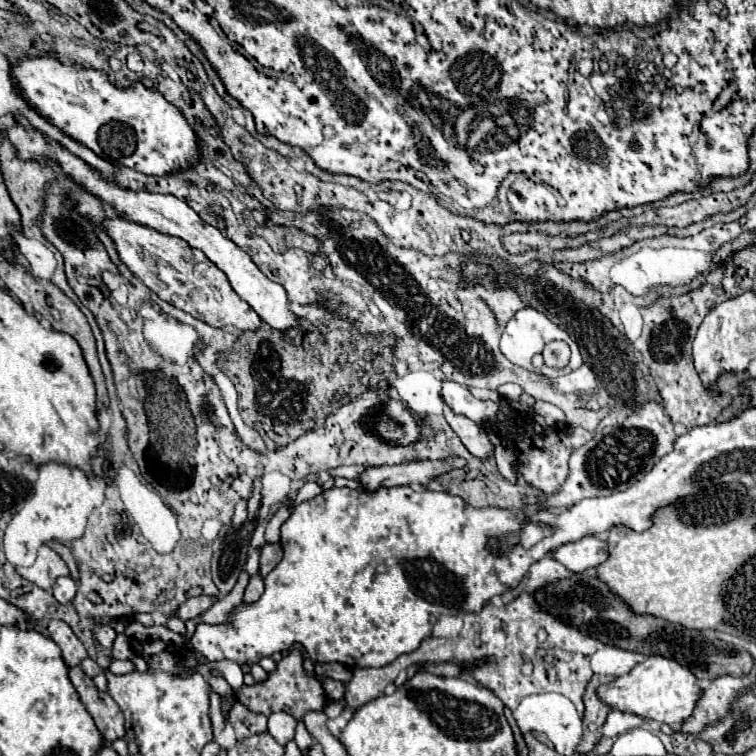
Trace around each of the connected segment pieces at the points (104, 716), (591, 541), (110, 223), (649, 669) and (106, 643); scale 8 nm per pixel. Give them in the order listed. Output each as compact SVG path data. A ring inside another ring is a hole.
M80 667L70 669L70 681L74 683L86 711L92 715L98 731L106 741L116 741L124 737L124 715L120 707L116 707L116 701L108 693L100 693L92 679L84 675Z
M584 537L572 543L560 545L556 551L552 551L552 557L562 563L572 573L582 573L590 567L600 565L608 559L608 547L604 541L596 537Z
M122 217L104 219L102 225L108 237L114 241L122 263L126 263L126 267L138 275L144 285L152 289L160 299L212 327L234 327L238 331L260 327L260 317L236 295L224 271L220 271L202 251L188 247L184 239L164 235L152 227L126 221Z
M646 657L628 675L622 675L612 683L600 685L596 689L598 699L608 707L624 713L634 713L644 719L654 719L672 727L682 725L692 715L700 693L702 689L696 685L696 677L678 661L666 657Z
M100 625L98 631L96 631L96 641L98 641L102 647L110 649L112 643L114 643L114 639L116 639L116 635L118 635L118 633L114 631L112 625Z

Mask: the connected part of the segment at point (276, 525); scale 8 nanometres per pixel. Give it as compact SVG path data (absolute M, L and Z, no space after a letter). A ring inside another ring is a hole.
M288 501L288 503L284 503L284 507L280 507L280 511L276 511L276 515L268 521L266 533L264 533L266 543L278 543L278 539L280 539L280 525L290 517L292 509L294 509L294 505L292 505L292 501Z

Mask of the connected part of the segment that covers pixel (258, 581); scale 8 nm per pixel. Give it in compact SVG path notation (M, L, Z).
M256 573L256 575L250 577L250 583L248 583L246 593L244 593L244 601L246 601L246 603L258 601L260 595L262 595L262 591L264 591L264 579L260 577L260 573Z

